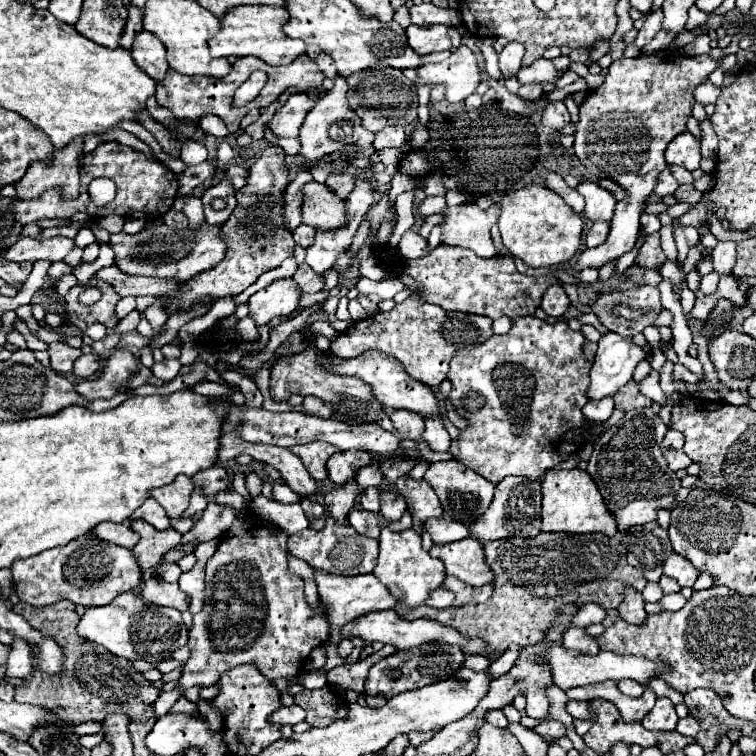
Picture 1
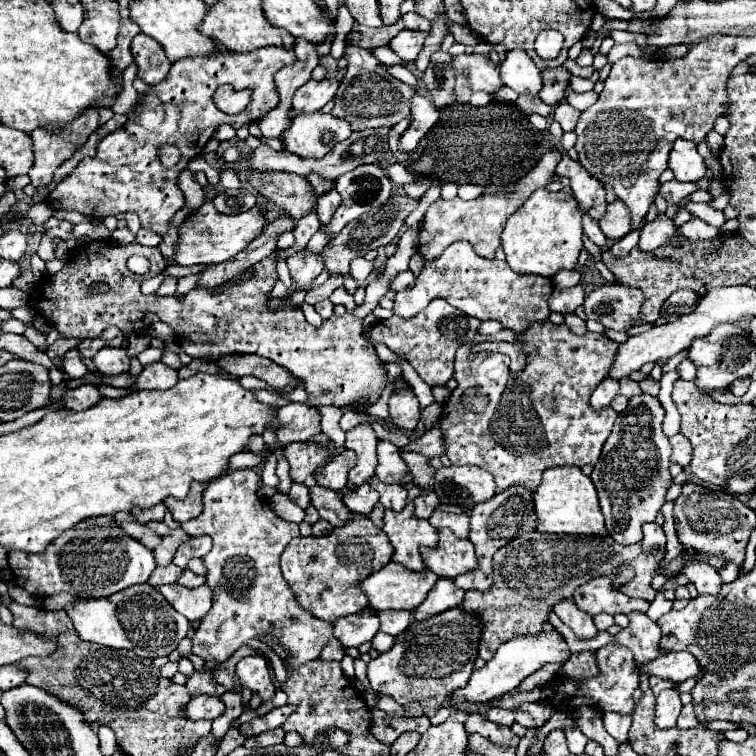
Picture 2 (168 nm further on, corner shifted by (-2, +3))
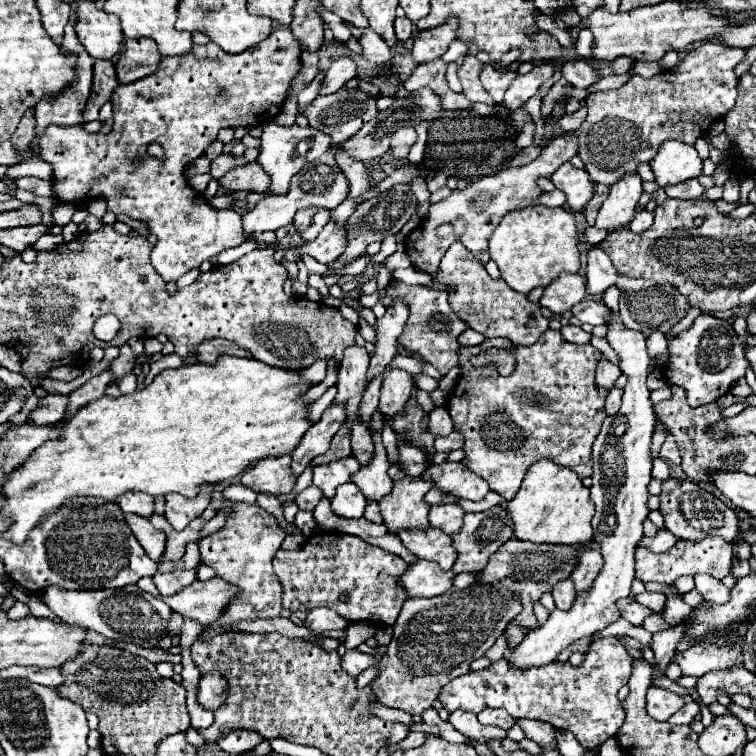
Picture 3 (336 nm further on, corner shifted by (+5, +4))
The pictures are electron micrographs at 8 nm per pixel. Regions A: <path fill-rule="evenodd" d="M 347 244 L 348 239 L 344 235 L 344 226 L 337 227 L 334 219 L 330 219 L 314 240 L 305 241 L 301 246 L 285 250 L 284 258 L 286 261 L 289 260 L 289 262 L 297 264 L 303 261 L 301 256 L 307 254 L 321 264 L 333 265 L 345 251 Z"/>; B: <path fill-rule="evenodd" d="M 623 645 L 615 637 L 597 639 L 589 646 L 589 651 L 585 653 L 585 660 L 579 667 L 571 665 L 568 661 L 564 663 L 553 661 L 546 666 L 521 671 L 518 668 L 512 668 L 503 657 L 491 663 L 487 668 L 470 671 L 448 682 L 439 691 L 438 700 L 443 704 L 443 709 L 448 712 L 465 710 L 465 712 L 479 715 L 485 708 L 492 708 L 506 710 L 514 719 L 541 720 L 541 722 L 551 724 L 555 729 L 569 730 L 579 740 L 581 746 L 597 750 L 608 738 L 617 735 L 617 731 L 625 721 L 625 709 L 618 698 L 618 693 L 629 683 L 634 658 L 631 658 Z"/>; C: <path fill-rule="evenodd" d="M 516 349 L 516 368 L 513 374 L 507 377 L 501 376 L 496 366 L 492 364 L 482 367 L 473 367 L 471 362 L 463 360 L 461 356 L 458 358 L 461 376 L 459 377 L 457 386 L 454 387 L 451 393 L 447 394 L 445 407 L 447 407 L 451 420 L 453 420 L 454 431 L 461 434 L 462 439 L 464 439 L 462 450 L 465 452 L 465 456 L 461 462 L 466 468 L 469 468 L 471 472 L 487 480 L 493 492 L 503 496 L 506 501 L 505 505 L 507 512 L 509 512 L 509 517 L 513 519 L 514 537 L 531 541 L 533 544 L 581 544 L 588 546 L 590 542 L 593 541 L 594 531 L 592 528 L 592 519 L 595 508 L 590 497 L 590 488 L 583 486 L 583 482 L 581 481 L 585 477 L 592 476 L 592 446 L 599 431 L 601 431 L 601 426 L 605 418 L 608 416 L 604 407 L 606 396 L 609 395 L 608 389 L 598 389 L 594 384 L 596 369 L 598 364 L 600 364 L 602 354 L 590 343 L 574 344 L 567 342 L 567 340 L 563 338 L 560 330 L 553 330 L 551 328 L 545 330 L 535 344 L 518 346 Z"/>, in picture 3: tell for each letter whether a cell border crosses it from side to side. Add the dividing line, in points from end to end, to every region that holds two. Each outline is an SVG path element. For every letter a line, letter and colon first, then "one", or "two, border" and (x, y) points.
A: one
B: one
C: two, border (582, 478), (564, 465), (547, 458), (541, 458), (528, 468), (515, 495), (506, 501)

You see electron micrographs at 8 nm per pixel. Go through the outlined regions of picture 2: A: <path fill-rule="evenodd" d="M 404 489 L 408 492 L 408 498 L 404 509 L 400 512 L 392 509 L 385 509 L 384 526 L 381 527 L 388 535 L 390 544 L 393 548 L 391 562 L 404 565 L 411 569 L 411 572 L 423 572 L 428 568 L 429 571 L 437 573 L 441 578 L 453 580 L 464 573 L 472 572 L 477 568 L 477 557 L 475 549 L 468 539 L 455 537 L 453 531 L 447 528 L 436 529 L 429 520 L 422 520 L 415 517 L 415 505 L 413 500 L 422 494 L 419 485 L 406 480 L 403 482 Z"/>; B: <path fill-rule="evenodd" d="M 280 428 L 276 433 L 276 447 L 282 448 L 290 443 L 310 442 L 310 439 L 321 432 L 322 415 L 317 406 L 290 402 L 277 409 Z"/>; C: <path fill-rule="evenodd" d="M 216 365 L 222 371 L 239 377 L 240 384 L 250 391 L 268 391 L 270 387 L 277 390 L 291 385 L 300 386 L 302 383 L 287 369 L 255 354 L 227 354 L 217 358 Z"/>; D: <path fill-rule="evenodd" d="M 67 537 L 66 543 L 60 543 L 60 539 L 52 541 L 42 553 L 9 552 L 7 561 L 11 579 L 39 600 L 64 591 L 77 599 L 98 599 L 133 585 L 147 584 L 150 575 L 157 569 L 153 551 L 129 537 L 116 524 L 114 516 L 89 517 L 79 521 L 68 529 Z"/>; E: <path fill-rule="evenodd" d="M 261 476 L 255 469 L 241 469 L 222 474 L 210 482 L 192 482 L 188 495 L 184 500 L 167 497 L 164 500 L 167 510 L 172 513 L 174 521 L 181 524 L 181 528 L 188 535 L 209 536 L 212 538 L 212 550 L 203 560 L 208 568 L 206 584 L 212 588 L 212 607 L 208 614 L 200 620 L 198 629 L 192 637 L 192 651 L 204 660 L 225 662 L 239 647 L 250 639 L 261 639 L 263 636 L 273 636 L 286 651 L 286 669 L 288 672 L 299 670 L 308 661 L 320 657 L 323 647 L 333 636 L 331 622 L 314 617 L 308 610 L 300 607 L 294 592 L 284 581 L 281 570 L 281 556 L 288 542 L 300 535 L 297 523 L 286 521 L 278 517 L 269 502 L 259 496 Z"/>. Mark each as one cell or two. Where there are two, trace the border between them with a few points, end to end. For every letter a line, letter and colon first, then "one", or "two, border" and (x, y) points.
A: two, border (439, 530), (435, 545), (432, 547), (423, 546), (420, 549), (420, 555), (425, 567)
B: one
C: two, border (239, 378), (249, 374), (264, 380), (270, 386)
D: one
E: two, border (206, 483), (202, 493), (201, 501), (203, 508), (201, 512), (181, 524)

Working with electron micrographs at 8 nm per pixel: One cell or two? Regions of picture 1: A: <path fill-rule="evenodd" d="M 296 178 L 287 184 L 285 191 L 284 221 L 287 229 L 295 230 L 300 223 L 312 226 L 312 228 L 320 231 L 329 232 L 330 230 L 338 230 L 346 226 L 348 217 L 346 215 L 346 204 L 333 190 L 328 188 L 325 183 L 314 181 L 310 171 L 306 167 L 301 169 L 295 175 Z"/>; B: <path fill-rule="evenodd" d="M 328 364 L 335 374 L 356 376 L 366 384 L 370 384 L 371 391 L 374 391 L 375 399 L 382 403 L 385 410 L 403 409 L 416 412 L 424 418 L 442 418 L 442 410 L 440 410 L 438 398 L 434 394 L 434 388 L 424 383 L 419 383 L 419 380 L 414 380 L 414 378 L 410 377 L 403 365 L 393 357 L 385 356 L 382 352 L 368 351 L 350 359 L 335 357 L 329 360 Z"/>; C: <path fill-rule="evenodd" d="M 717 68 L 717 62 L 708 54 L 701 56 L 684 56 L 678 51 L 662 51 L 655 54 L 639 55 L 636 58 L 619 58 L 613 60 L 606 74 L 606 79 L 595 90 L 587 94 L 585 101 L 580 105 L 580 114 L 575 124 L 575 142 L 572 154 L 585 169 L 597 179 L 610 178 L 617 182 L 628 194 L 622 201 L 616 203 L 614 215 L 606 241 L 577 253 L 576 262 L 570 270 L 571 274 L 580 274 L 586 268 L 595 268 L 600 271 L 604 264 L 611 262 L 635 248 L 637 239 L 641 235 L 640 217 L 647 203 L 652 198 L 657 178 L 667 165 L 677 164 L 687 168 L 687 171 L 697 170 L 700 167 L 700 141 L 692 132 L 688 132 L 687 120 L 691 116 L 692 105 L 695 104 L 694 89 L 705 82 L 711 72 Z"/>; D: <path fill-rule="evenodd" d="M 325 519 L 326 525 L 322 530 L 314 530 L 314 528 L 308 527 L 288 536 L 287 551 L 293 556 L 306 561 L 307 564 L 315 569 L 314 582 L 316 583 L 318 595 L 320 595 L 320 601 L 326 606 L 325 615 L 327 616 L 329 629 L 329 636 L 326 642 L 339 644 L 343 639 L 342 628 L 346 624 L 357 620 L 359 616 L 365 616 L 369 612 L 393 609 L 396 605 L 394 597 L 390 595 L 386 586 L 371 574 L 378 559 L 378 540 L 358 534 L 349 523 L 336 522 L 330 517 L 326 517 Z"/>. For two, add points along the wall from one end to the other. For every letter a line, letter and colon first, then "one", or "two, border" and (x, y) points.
A: two, border (313, 181), (308, 181), (301, 188), (300, 219), (302, 222)
B: one
C: two, border (686, 130), (679, 133), (665, 148), (664, 158), (667, 164)
D: two, border (315, 569), (318, 568), (330, 573), (343, 575), (370, 573)

